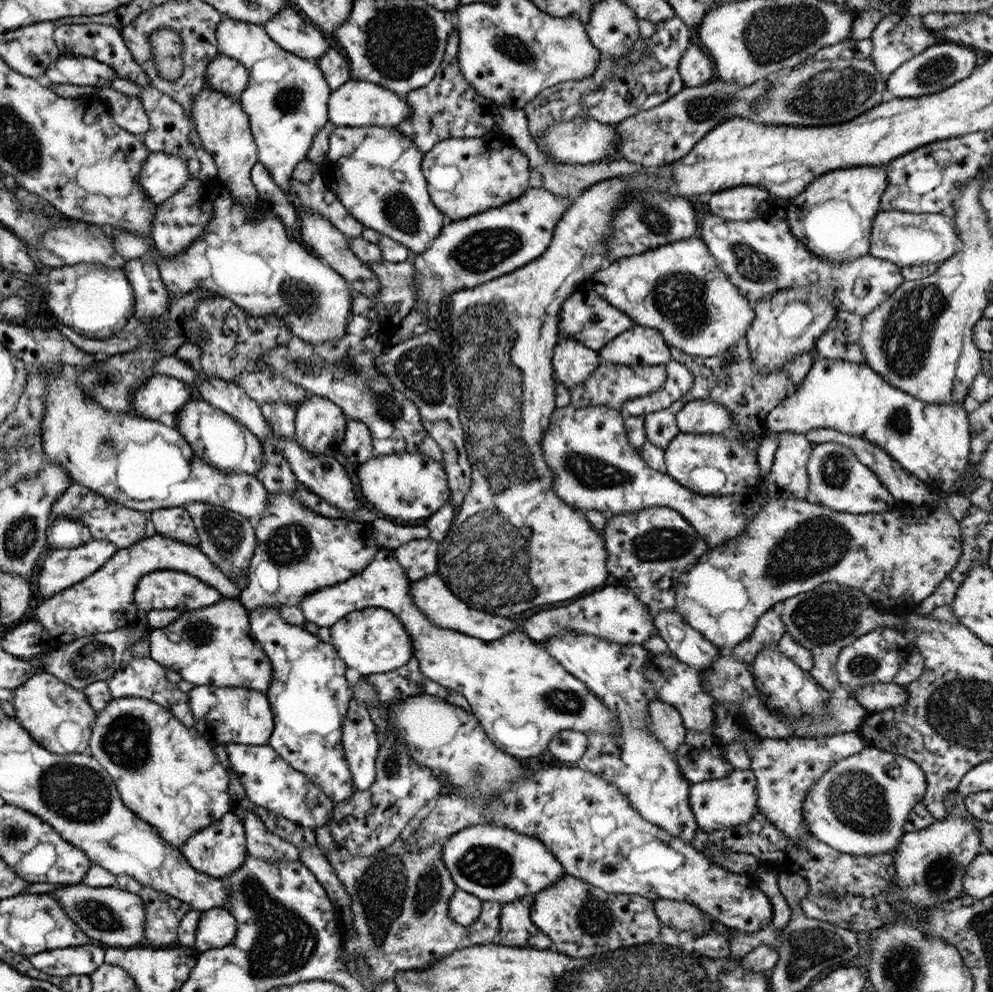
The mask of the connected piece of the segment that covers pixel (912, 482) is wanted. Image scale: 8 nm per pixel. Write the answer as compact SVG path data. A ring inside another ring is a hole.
M815 428L805 433L804 436L807 442L812 444L811 449L821 443L839 443L849 448L853 452L855 460L859 461L863 466L870 468L877 475L879 482L888 490L889 495L896 502L903 502L912 507L930 507L934 503L934 498L940 495L938 492L931 490L925 483L915 478L911 473L906 472L905 469L901 468L899 463L896 463L891 457L887 456L887 452L883 451L881 447L875 446L875 443L850 436L849 434L836 432L831 428Z

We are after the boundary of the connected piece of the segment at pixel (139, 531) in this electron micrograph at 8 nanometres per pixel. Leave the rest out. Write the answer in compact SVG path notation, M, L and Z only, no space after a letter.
M109 502L107 508L83 512L78 520L89 529L91 538L107 540L122 549L144 536L148 514Z

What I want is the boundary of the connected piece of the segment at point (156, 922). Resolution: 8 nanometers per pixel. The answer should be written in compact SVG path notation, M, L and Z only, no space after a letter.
M126 875L115 877L113 886L127 890L131 894L137 894L136 896L144 905L143 938L145 938L145 941L149 941L152 946L172 946L176 944L179 921L187 912L194 910L189 904L176 900L167 894L163 894L163 892L157 892L153 888L139 885L135 878Z

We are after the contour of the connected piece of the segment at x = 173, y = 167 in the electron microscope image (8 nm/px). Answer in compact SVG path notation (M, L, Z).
M149 153L144 162L137 180L153 204L160 204L192 178L186 162L172 155Z

